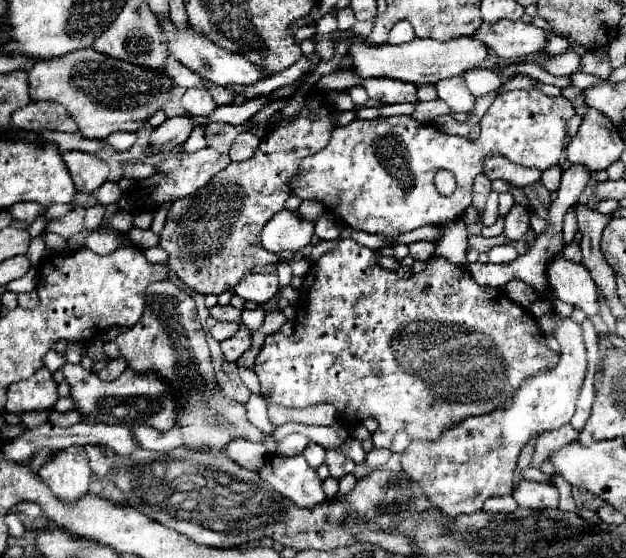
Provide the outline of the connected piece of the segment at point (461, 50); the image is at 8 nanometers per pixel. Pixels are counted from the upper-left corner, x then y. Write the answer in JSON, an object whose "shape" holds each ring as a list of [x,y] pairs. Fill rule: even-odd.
{"shape":[[[351,29],[347,31],[333,31],[331,39],[335,45],[347,43],[347,55],[351,59],[351,69],[361,77],[389,77],[389,79],[399,79],[415,85],[423,83],[437,83],[439,79],[447,77],[461,77],[465,71],[485,63],[489,59],[489,47],[477,41],[475,37],[459,37],[459,39],[449,39],[449,41],[437,41],[437,39],[413,39],[403,45],[389,45],[383,43],[379,47],[371,47],[365,37],[355,35]]]}

